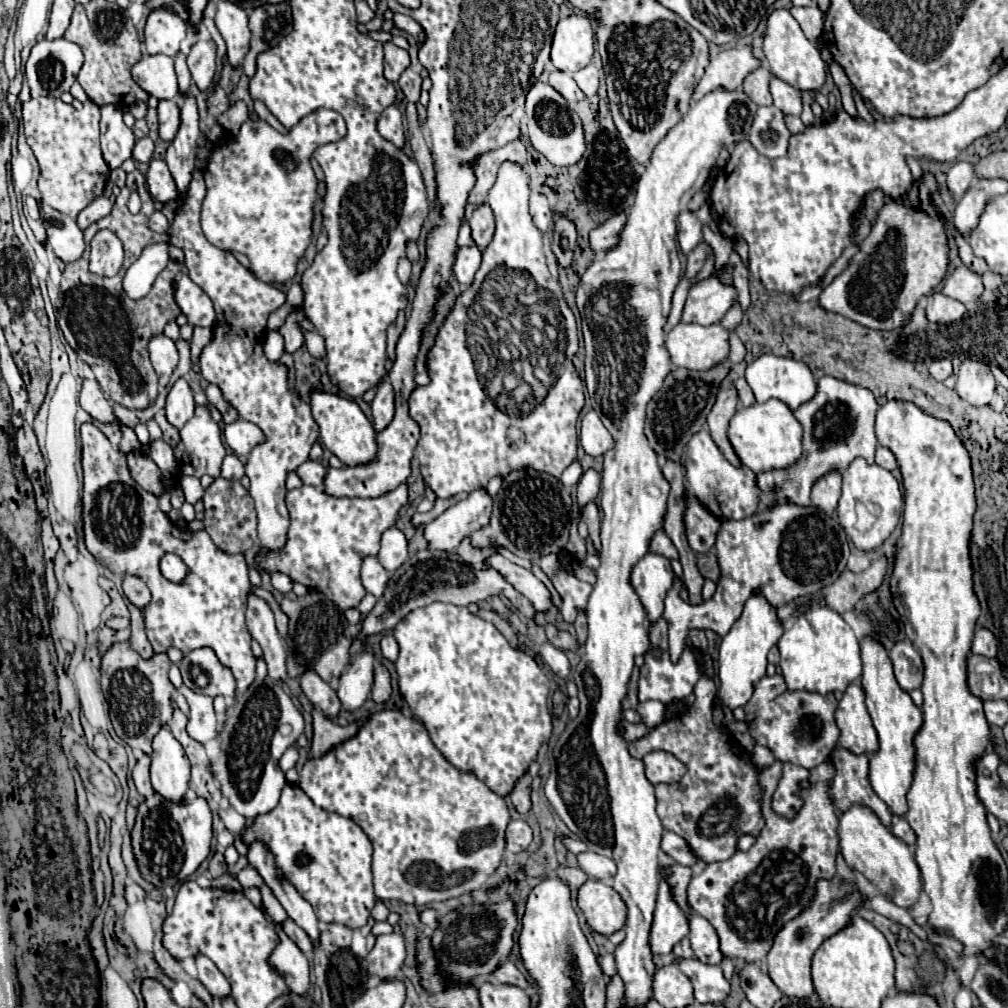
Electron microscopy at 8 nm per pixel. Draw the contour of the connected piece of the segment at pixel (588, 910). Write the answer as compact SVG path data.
M586 880L578 892L578 906L590 928L602 936L610 936L626 922L626 906L622 898L598 880Z

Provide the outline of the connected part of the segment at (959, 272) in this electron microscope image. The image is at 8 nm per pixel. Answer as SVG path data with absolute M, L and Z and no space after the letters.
M958 266L954 268L942 286L942 294L950 296L962 304L972 304L980 298L982 294L982 280L978 274L970 272L966 266Z

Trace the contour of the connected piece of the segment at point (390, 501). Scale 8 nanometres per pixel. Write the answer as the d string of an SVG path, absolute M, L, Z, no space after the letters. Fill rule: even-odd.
M400 484L394 492L380 498L346 498L330 496L324 488L300 486L286 494L290 512L288 540L280 550L262 550L254 562L266 574L286 574L292 582L304 584L332 600L340 610L356 608L366 590L360 582L360 568L364 558L376 556L380 550L380 536L386 528L394 526L400 508L408 502L408 488Z

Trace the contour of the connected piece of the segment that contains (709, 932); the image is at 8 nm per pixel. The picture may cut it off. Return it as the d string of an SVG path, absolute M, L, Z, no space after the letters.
M688 914L688 926L690 926L690 934L688 934L690 946L694 950L694 956L704 964L720 964L724 956L718 948L718 936L712 924L698 914L696 916Z

